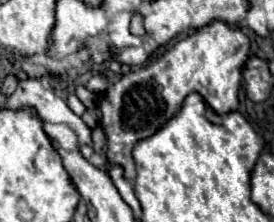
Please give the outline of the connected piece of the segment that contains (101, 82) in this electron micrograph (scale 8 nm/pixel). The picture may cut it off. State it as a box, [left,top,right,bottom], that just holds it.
[85,75,109,93]

